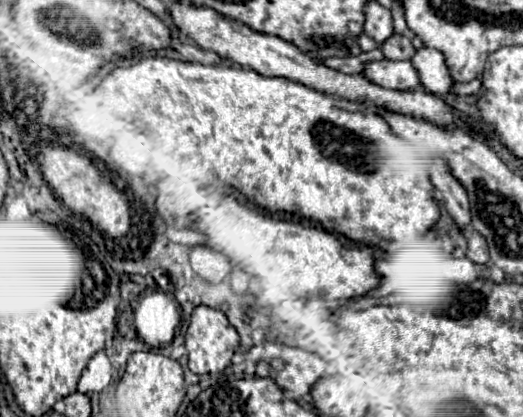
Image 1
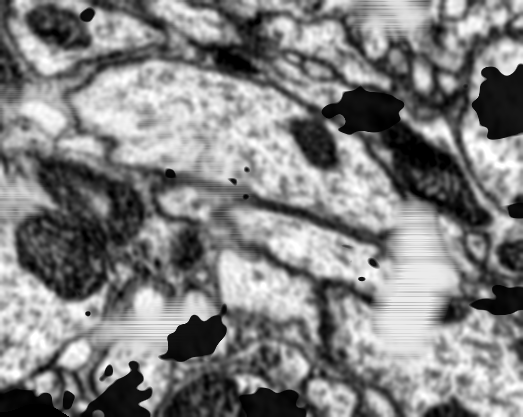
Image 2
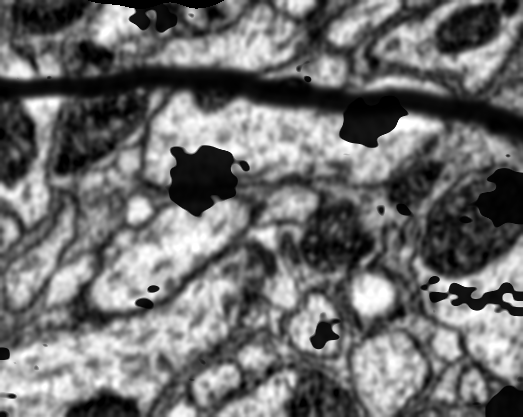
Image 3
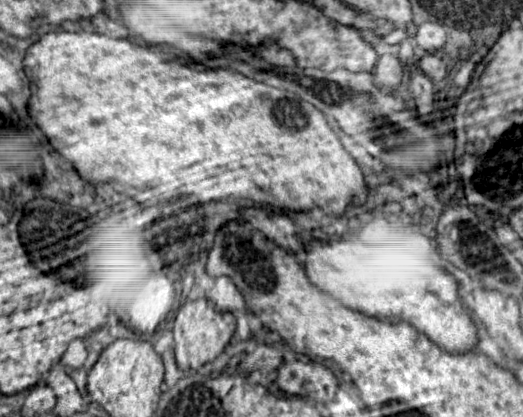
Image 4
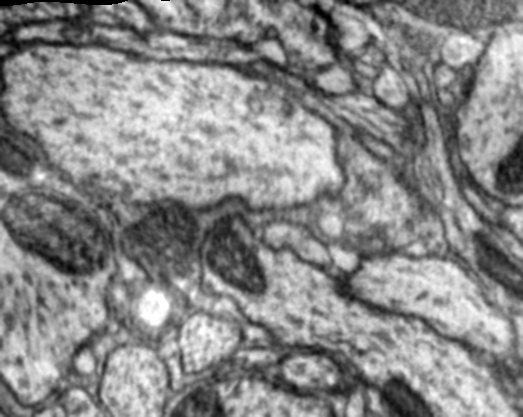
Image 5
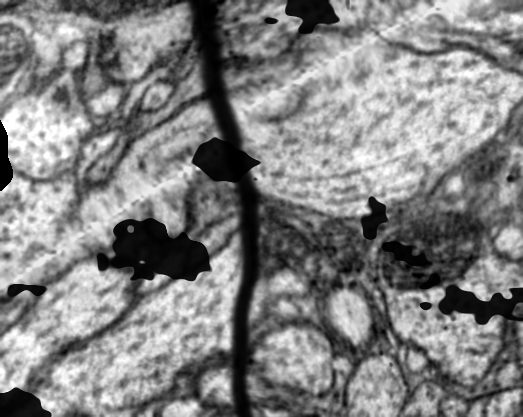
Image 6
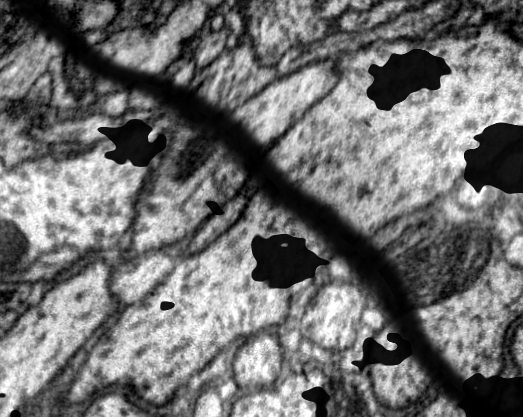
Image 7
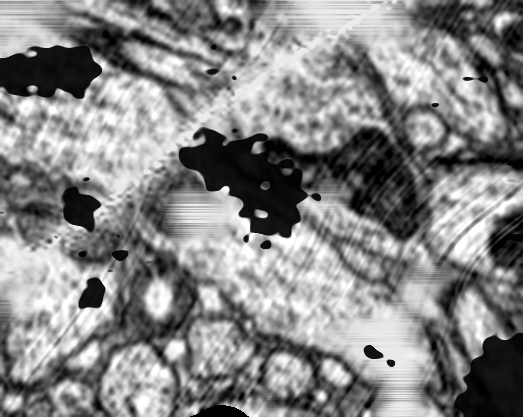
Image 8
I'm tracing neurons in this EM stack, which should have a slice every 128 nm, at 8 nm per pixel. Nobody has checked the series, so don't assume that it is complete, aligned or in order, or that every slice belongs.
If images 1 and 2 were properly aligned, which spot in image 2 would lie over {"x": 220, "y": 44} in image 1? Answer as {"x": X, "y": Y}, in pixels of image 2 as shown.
{"x": 233, "y": 51}

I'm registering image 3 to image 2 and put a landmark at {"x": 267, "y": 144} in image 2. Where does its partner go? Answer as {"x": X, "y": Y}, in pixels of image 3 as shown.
{"x": 251, "y": 108}

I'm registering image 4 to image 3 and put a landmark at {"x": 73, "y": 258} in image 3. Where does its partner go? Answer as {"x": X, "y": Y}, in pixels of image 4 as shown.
{"x": 446, "y": 270}

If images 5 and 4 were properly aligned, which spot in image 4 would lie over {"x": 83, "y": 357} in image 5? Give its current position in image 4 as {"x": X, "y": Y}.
{"x": 76, "y": 349}

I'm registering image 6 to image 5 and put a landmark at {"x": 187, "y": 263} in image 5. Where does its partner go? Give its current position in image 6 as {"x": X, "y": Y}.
{"x": 311, "y": 263}

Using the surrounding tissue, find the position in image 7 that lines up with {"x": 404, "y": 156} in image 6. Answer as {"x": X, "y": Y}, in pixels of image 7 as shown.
{"x": 407, "y": 161}

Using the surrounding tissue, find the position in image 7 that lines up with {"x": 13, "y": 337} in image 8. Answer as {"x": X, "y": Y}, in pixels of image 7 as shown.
{"x": 488, "y": 359}

